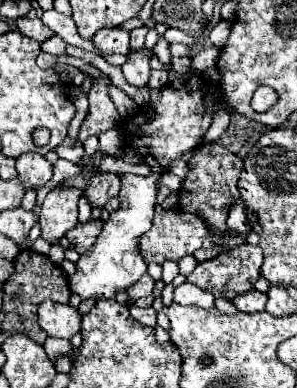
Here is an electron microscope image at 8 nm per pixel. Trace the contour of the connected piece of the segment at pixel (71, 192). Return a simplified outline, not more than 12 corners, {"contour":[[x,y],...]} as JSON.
{"contour":[[55,187],[41,213],[41,239],[55,243],[77,225],[83,191]]}

